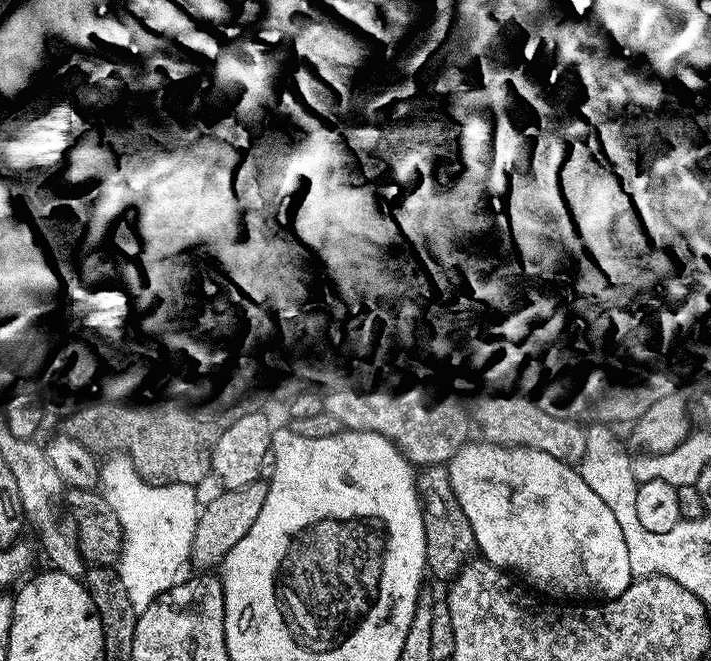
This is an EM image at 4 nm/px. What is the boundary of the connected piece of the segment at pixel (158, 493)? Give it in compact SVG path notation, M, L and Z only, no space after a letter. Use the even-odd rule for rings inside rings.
M116 454L103 461L100 484L106 502L110 502L110 510L114 510L114 514L118 514L118 522L122 522L124 544L120 547L118 571L122 586L126 586L130 606L134 606L139 614L181 579L180 571L189 567L192 558L194 530L201 506L214 502L214 498L221 496L226 489L214 474L209 474L195 487L143 480L124 454Z

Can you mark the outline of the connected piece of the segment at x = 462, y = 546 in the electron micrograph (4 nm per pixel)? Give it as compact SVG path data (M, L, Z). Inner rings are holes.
M430 464L419 469L416 478L416 493L420 495L420 509L424 515L424 529L426 530L426 558L428 559L427 571L432 572L443 582L455 580L457 574L464 569L465 564L473 559L477 551L474 530L470 528L470 518L466 518L458 498L454 494L454 486L450 486L450 474L443 464Z

